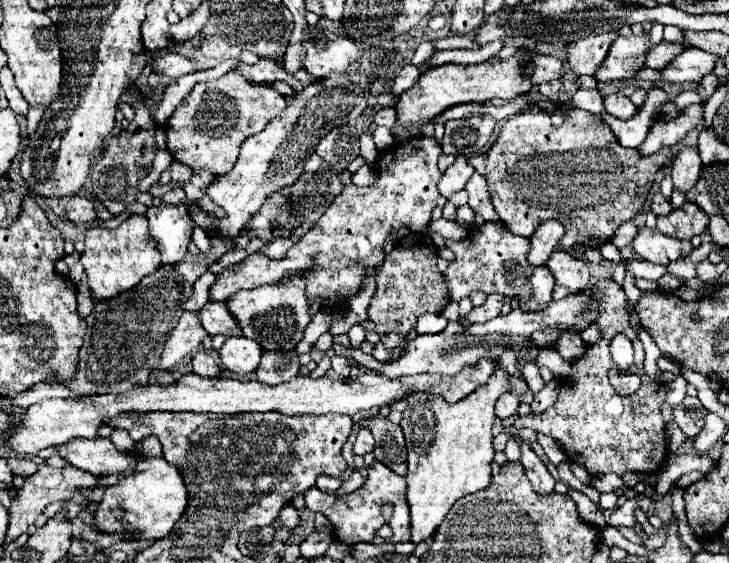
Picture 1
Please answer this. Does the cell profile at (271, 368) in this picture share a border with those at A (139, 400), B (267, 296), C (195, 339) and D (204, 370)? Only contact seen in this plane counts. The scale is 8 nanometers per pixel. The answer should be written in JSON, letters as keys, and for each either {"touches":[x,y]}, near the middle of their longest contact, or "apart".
{"A":{"touches":[281,383]},"B":{"touches":[278,348]},"C":"apart","D":"apart"}

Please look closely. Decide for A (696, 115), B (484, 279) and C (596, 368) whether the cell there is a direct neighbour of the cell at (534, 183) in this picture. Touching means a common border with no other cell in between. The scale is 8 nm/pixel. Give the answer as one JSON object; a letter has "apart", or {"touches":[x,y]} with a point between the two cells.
{"A":{"touches":[653,153]},"B":{"touches":[511,230]},"C":"apart"}

